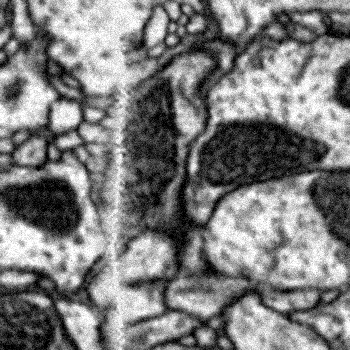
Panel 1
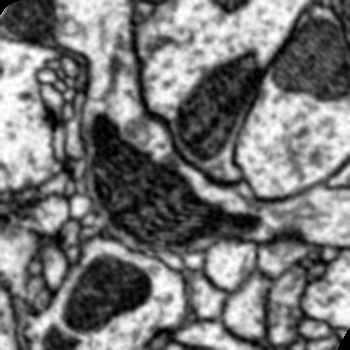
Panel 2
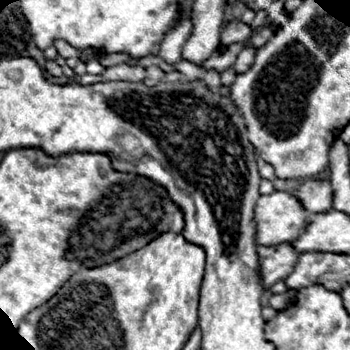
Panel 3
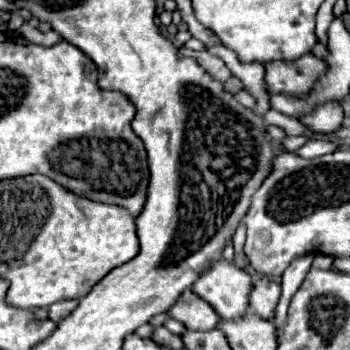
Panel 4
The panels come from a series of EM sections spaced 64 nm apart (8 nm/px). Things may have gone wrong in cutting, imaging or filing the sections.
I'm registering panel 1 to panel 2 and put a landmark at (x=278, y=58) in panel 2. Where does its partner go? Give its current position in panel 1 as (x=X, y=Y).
(x=331, y=173)

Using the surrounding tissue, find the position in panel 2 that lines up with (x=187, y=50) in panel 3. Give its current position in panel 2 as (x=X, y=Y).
(x=53, y=199)

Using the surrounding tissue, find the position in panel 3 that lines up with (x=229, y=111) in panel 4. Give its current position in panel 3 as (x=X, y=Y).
(x=172, y=90)

